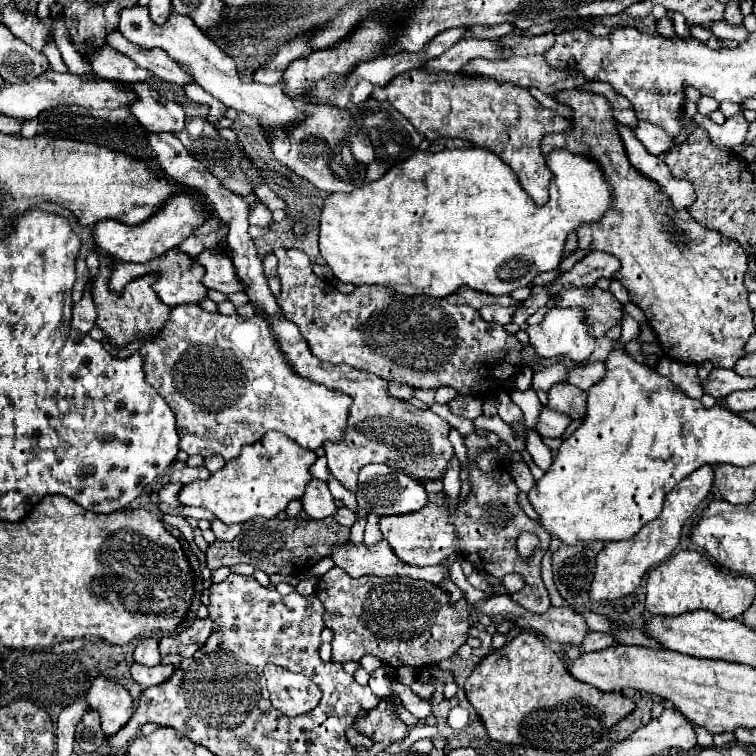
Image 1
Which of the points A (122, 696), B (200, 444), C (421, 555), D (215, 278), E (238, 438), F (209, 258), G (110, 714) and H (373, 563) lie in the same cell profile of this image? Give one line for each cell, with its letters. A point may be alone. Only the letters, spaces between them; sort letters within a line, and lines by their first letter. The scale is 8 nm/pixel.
A G
B E
C
D F
H

